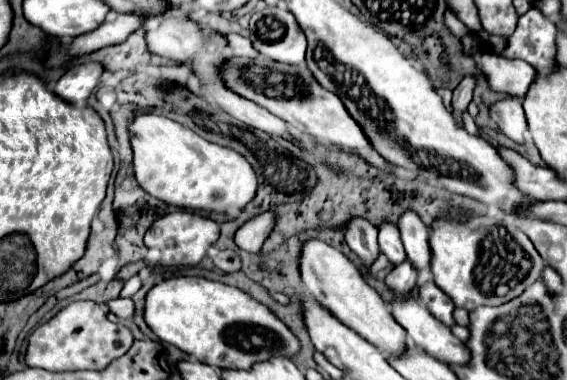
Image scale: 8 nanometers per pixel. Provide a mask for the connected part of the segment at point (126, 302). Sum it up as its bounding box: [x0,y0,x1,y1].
[106,299,134,319]

